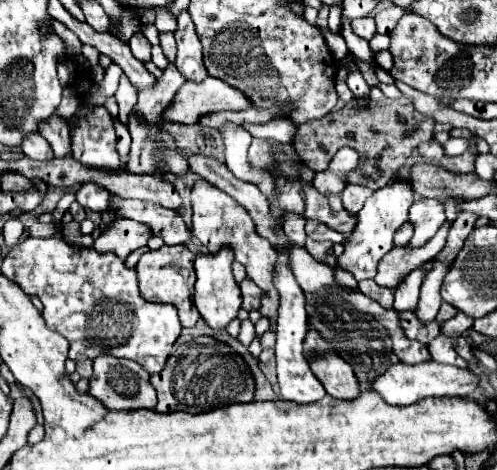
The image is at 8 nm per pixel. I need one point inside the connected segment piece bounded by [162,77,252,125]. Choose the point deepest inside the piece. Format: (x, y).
(212, 95)

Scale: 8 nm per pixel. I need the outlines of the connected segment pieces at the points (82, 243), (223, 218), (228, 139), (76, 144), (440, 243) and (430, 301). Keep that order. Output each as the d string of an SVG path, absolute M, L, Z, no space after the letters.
M72 220L67 224L63 224L62 238L70 244L79 247L92 247L94 244L94 239L92 236L84 236L80 233L79 223Z
M198 179L192 185L192 235L212 253L222 245L230 245L234 249L236 261L240 261L246 267L248 277L264 291L268 291L268 297L264 299L260 313L272 319L274 329L278 301L276 301L276 289L272 289L272 261L276 261L276 249L272 249L272 245L256 233L256 225L250 213L216 185L210 185L206 179Z
M224 125L224 129L220 133L222 133L224 145L226 145L226 165L228 165L228 169L232 169L232 173L236 173L236 177L256 183L258 189L266 197L272 197L272 175L268 171L252 169L248 165L246 151L250 147L252 135L244 127L236 127L236 125Z
M104 107L90 111L72 131L72 157L86 167L106 171L118 171L122 167L116 151L114 123Z
M446 221L438 229L438 233L422 247L416 247L416 249L414 247L394 247L388 253L388 257L382 257L382 261L378 265L378 275L374 277L374 281L378 285L396 289L412 269L416 269L418 265L422 265L426 261L432 261L444 249L450 227L452 227L452 223Z
M434 259L434 267L426 273L424 283L422 283L422 291L420 291L420 303L416 309L416 315L422 323L428 323L432 319L436 319L436 313L440 309L440 281L444 279L444 275L448 273L448 265L442 259Z

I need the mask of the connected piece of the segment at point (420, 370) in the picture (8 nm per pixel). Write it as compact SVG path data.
M428 361L424 365L396 363L396 365L390 365L386 373L368 381L368 387L376 391L390 405L412 405L426 397L466 397L468 393L476 389L476 385L478 385L478 377L472 371L460 369L454 365L434 363L434 361Z

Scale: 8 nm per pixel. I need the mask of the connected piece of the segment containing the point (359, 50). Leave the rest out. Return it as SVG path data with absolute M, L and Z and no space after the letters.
M344 21L344 23L342 23L342 35L344 35L346 45L348 45L348 49L350 49L350 53L352 53L354 57L358 57L360 61L368 63L372 69L378 67L378 63L376 63L376 59L374 59L374 53L372 53L372 49L370 49L370 45L368 45L364 39L360 39L360 37L356 37L356 35L352 33L350 21Z

